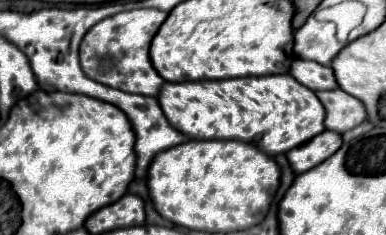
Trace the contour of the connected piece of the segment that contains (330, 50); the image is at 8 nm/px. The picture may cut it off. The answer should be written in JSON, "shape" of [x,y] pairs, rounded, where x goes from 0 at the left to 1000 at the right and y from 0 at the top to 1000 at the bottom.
{"shape":[[[801,68],[795,94],[764,136],[759,221],[785,255],[858,272],[894,187],[899,179],[873,170],[868,111],[858,94],[821,94],[811,68]]]}

